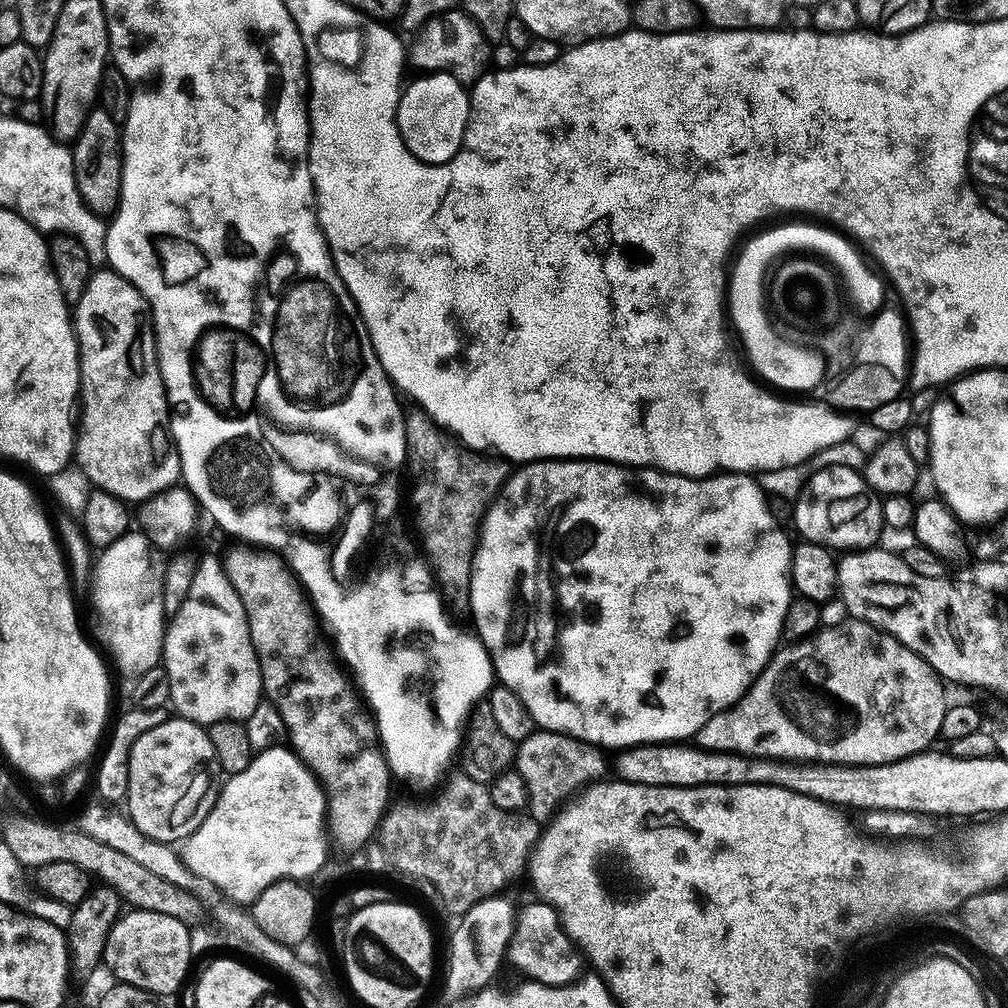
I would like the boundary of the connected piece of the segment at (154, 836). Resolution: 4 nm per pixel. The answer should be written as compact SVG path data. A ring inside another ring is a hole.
M169 718L154 730L146 730L130 750L128 759L127 819L142 835L160 843L175 845L188 839L193 825L172 824L179 812L192 808L208 792L212 775L217 775L218 765L214 746L210 746L207 731L201 725Z

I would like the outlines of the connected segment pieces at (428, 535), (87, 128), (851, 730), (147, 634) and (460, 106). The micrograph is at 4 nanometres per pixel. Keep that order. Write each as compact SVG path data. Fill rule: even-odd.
M419 410L407 413L404 429L408 443L406 464L409 469L412 467L416 479L412 504L416 507L416 524L424 535L423 551L447 599L467 605L480 526L488 505L499 496L504 481L509 479L509 465L459 446Z
M93 107L74 143L71 145L74 162L74 178L78 182L78 194L86 202L91 212L101 218L108 218L115 213L120 204L120 191L124 177L124 141L121 125L110 118L102 107Z
M848 618L845 621L845 624L836 624L833 628L821 627L810 638L789 643L773 652L771 660L756 675L755 682L748 687L744 697L726 710L714 714L714 718L710 718L710 722L706 722L706 726L702 726L702 730L696 732L695 747L703 748L705 752L731 752L735 756L758 756L763 760L819 762L822 764L893 764L894 761L907 756L929 751L935 745L932 743L940 736L942 718L950 707L950 700L944 697L945 685L934 669L914 650L902 646L902 642L898 642L898 638L870 626L864 620Z
M129 530L118 542L103 549L92 576L92 604L100 619L100 640L108 647L116 668L127 678L146 674L161 663L164 650L165 561L156 560L157 549L140 530Z
M448 72L425 73L418 78L420 79L403 87L396 111L396 125L399 128L400 137L403 138L403 144L414 154L416 160L420 160L424 164L445 164L460 152L464 142L465 130L471 112L471 97L467 87Z

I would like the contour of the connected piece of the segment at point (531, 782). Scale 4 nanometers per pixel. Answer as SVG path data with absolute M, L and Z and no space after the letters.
M535 730L518 744L514 771L526 782L528 807L533 820L548 822L589 785L603 781L610 764L604 761L605 753L597 745L567 736L565 732Z

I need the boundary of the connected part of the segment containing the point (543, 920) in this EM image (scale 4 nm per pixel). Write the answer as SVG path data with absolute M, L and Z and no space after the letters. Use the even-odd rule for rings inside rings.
M543 902L521 909L506 956L518 967L525 968L535 983L553 986L567 986L573 983L581 975L580 967L586 964L581 949L574 946L572 938L560 923L559 913L551 904Z

